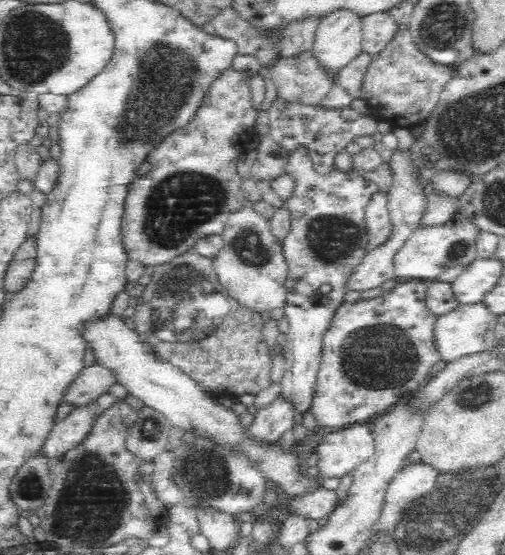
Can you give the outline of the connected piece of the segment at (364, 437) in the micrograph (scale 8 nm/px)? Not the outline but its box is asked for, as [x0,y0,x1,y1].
[315,423,375,478]

